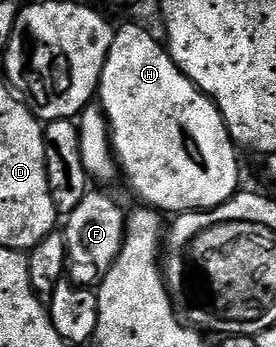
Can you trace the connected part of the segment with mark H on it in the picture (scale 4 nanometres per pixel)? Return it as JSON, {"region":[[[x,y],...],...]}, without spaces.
{"region":[[[124,27],[115,32],[112,36],[112,44],[110,45],[110,53],[106,57],[106,65],[102,69],[102,77],[100,78],[100,90],[98,92],[98,106],[104,112],[104,116],[108,118],[108,129],[112,140],[112,154],[116,156],[116,161],[122,175],[128,178],[128,183],[132,186],[132,191],[141,200],[141,204],[147,205],[161,213],[183,213],[185,211],[211,211],[213,207],[221,207],[227,199],[231,199],[237,194],[240,183],[240,163],[236,160],[237,144],[232,142],[232,134],[229,133],[228,127],[224,124],[222,113],[212,103],[208,96],[204,95],[187,79],[182,73],[182,69],[178,69],[178,65],[174,65],[174,61],[170,57],[167,46],[163,42],[160,43],[147,31],[144,27]]]}

